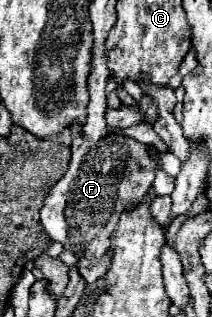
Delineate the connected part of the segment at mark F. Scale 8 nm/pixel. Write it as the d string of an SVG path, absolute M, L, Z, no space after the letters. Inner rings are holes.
M122 132L106 134L100 140L90 140L86 136L74 136L72 146L70 146L70 150L72 150L70 166L68 166L66 174L56 182L56 186L52 186L52 190L48 192L48 196L44 200L44 206L40 210L40 222L42 222L48 238L52 238L56 242L64 242L64 248L90 248L84 254L88 258L102 256L110 248L110 236L120 220L120 214L124 210L132 210L148 194L148 186L152 186L152 182L154 182L154 170L162 168L170 176L176 176L180 172L180 160L172 152L162 154L160 160L154 162L150 158L150 148L152 146L142 144Z

